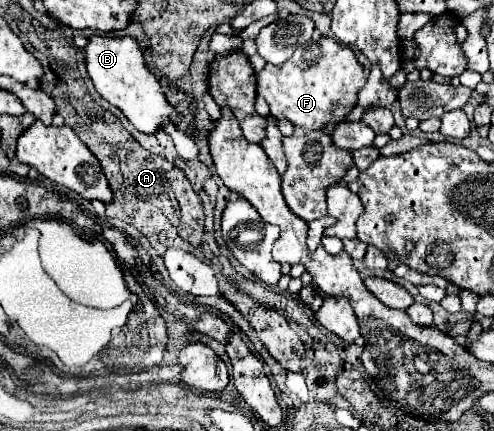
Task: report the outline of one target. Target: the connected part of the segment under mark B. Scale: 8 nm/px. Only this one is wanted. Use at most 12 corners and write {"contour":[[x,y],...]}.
{"contour":[[93,36],[95,90],[143,134],[177,124],[135,38]]}

